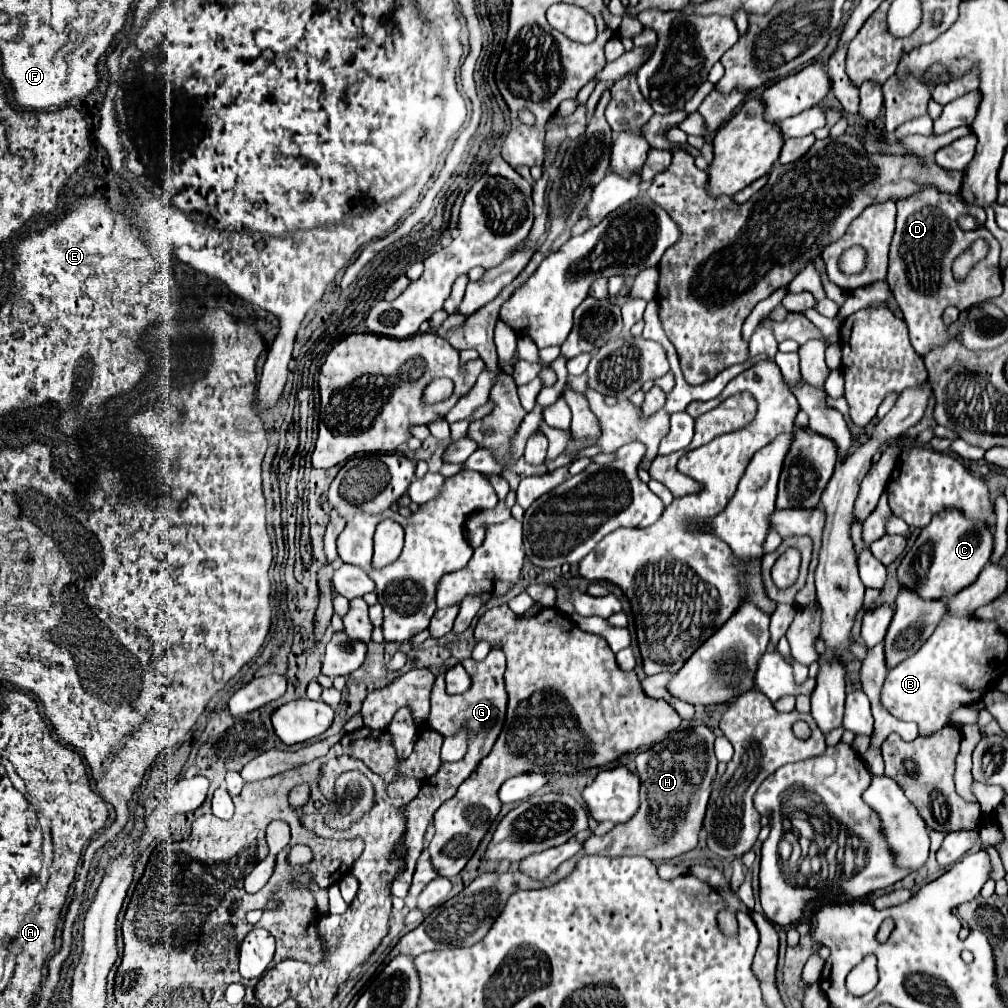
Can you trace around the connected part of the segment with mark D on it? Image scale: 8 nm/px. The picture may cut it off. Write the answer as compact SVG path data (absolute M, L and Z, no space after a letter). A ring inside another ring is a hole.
M924 184L916 194L900 198L896 202L898 218L896 232L890 246L890 266L886 282L894 290L894 298L904 314L904 322L910 330L910 342L914 350L924 356L932 346L944 344L948 340L946 324L942 322L942 312L948 306L970 308L986 298L996 298L1002 294L1002 270L1000 270L1000 244L984 226L986 212L980 206L964 202L964 198L948 192L936 190L932 184ZM960 214L972 214L982 224L980 230L962 232L956 224ZM982 238L988 244L988 254L982 262L976 262L964 280L956 280L952 274L952 262L964 254L974 240Z

